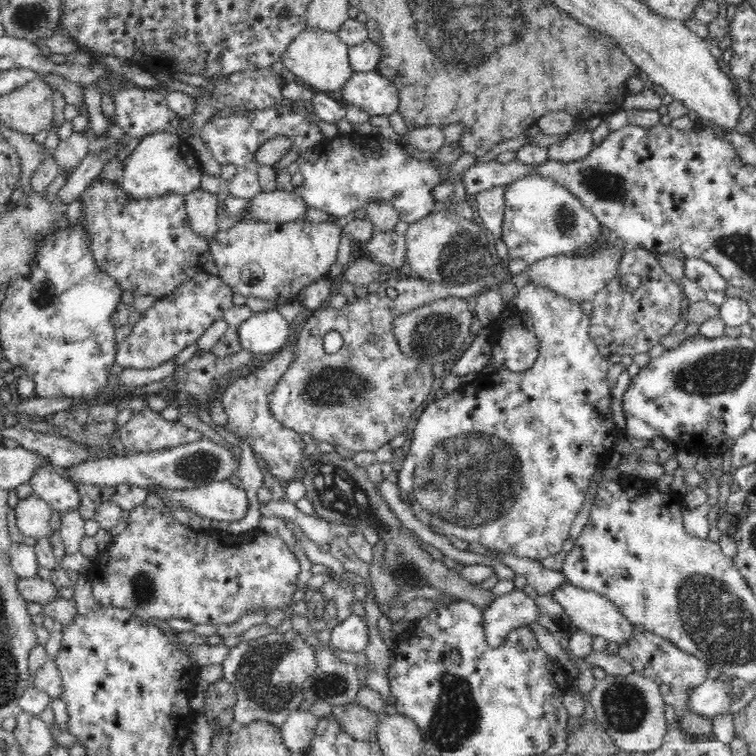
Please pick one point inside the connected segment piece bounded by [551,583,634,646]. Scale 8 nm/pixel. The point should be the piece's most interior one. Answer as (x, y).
(593, 613)

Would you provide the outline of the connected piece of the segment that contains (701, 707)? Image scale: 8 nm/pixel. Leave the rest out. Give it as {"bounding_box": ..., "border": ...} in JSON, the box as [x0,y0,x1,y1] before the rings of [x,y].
{"bounding_box":[688,678,732,718],"border":[[[707,678],[690,694],[688,710],[712,718],[726,714],[732,704],[732,683]]]}

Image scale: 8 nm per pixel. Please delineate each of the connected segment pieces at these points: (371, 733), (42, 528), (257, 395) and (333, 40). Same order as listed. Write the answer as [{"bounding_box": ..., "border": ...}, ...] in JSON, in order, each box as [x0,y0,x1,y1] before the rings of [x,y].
[{"bounding_box":[331,703,380,739],"border":[[[348,703],[332,706],[331,714],[342,725],[344,732],[352,735],[354,739],[376,739],[380,715],[362,704]]]},{"bounding_box":[15,493,51,541],"border":[[[34,493],[20,500],[15,508],[16,524],[22,535],[33,541],[40,537],[48,537],[51,532],[50,508],[44,500]]]},{"bounding_box":[220,349,304,480],"border":[[[280,349],[262,370],[253,370],[247,376],[240,376],[230,382],[220,396],[220,401],[228,414],[228,431],[249,442],[252,451],[257,452],[268,463],[272,475],[278,480],[290,480],[295,476],[296,464],[304,448],[300,434],[280,424],[270,411],[269,394],[274,391],[276,383],[282,378],[292,360],[292,349]]]},{"bounding_box":[280,29,354,92],"border":[[[304,29],[286,47],[280,60],[283,68],[294,74],[296,81],[317,88],[319,92],[338,90],[354,70],[349,63],[349,46],[344,44],[337,33],[320,29]]]}]

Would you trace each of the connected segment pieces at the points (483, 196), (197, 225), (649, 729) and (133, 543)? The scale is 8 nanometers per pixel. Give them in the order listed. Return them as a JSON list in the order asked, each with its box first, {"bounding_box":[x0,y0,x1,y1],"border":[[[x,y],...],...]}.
[{"bounding_box":[475,184,507,238],"border":[[[497,184],[475,194],[476,212],[488,233],[494,238],[501,238],[501,222],[505,207],[507,184]]]},{"bounding_box":[183,189,221,243],"border":[[[200,189],[183,194],[184,208],[192,232],[208,243],[217,234],[216,210],[221,208],[218,208],[216,200],[214,193]]]},{"bounding_box":[590,674,668,753],"border":[[[639,674],[631,676],[606,676],[596,681],[590,692],[590,702],[595,710],[594,722],[601,726],[626,752],[649,753],[660,748],[668,725],[664,715],[667,705],[659,686]]]},{"bounding_box":[86,505,300,624],"border":[[[146,505],[134,507],[131,510],[130,516],[127,519],[127,527],[120,534],[113,537],[113,541],[107,547],[91,558],[89,570],[86,572],[88,580],[92,582],[92,592],[96,600],[104,607],[114,607],[116,609],[128,610],[132,617],[140,618],[149,621],[151,618],[158,618],[158,620],[170,620],[170,618],[189,618],[196,624],[228,624],[234,622],[238,617],[246,612],[264,607],[271,610],[276,608],[282,609],[284,612],[290,606],[290,598],[292,593],[296,590],[294,584],[298,580],[300,574],[300,565],[296,556],[288,549],[284,540],[278,536],[273,536],[269,533],[258,534],[254,532],[252,536],[242,533],[242,538],[236,538],[236,535],[223,531],[221,529],[208,528],[204,531],[195,531],[192,527],[186,526],[176,518],[162,515],[156,509],[149,509]]]}]

